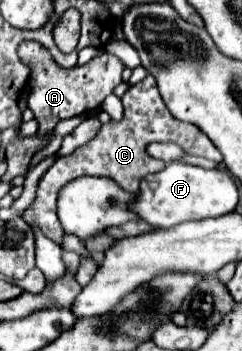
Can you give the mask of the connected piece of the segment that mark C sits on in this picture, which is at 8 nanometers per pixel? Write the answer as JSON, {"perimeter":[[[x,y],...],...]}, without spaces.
{"perimeter":[[[146,76],[142,82],[130,86],[130,90],[122,96],[122,104],[124,104],[124,116],[122,120],[110,120],[108,124],[102,124],[102,128],[98,130],[96,138],[90,140],[88,144],[84,144],[82,148],[74,150],[68,156],[60,156],[56,160],[56,164],[44,174],[44,178],[38,184],[38,192],[36,192],[36,200],[34,204],[28,208],[26,218],[30,220],[38,220],[38,226],[44,228],[46,236],[50,240],[56,240],[56,244],[62,242],[64,238],[64,228],[56,216],[56,200],[58,200],[58,192],[72,180],[82,178],[82,176],[108,176],[112,180],[116,180],[124,190],[138,194],[140,190],[140,182],[148,176],[148,174],[156,174],[164,168],[164,164],[160,160],[154,160],[152,156],[148,156],[146,146],[150,142],[174,142],[184,150],[192,150],[192,156],[204,156],[208,160],[214,162],[222,162],[222,154],[218,152],[218,148],[210,142],[210,138],[206,134],[202,134],[198,128],[176,120],[168,108],[164,106],[158,88],[156,88],[156,80],[154,76]]]}

